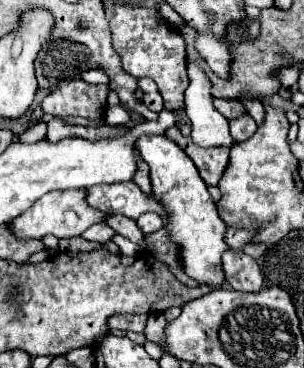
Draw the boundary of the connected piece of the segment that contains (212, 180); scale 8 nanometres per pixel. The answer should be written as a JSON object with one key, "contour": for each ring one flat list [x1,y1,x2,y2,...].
{"contour":[[175,126,169,128,165,136,171,138,175,144,179,144,185,150,185,154,195,162,195,166,197,166,197,170,199,170,199,174,201,174,201,178,207,186,217,186,219,184,219,180,221,180,221,176,227,168,227,162,229,162,229,156,227,156,229,150,195,146,191,142,191,138,183,136,179,132,179,128,175,128]]}

